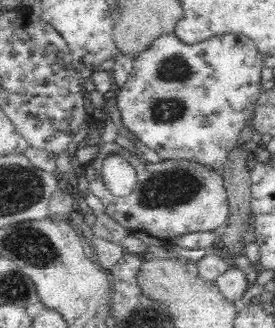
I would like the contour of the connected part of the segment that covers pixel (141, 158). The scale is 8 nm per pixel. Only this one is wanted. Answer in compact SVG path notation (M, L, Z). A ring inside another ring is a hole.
M122 141L99 142L98 146L96 158L81 167L85 170L89 182L88 190L101 200L105 212L126 230L147 232L161 242L176 244L179 238L187 234L218 230L228 222L229 197L225 179L215 167L184 158L166 161L150 158L140 148ZM111 153L123 155L137 171L138 183L129 196L114 197L110 190L103 186L102 162Z

